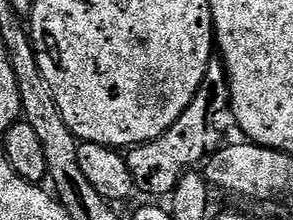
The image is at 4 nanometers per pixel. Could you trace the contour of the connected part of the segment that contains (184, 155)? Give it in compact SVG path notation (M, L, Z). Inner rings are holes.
M222 57L211 59L209 73L204 78L197 96L181 112L178 120L172 124L157 140L143 146L133 146L126 151L129 172L135 181L136 191L144 190L147 194L156 194L166 199L174 194L177 184L185 175L192 173L200 164L207 161L220 146L224 145L227 125L232 125L231 116L231 80Z

